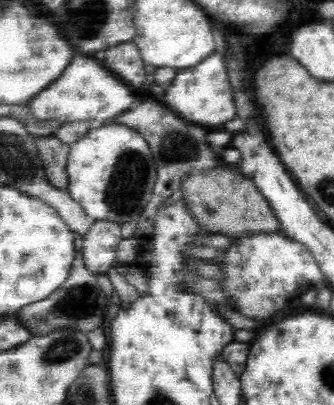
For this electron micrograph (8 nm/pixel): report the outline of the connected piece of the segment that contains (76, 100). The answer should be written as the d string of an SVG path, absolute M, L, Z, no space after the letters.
M75 53L75 61L67 65L63 71L63 77L59 77L55 83L51 83L43 93L35 95L28 101L29 109L37 119L41 121L59 120L67 121L107 121L123 111L127 111L135 97L133 91L127 89L121 81L117 81L105 67L99 67L97 63L91 63L95 59L89 59L81 53Z

